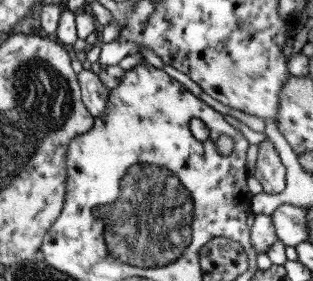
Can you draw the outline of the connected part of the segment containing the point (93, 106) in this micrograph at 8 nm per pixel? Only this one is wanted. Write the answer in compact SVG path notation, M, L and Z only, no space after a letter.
M81 70L77 73L77 84L81 93L82 105L92 117L100 115L106 107L109 89L90 70Z

